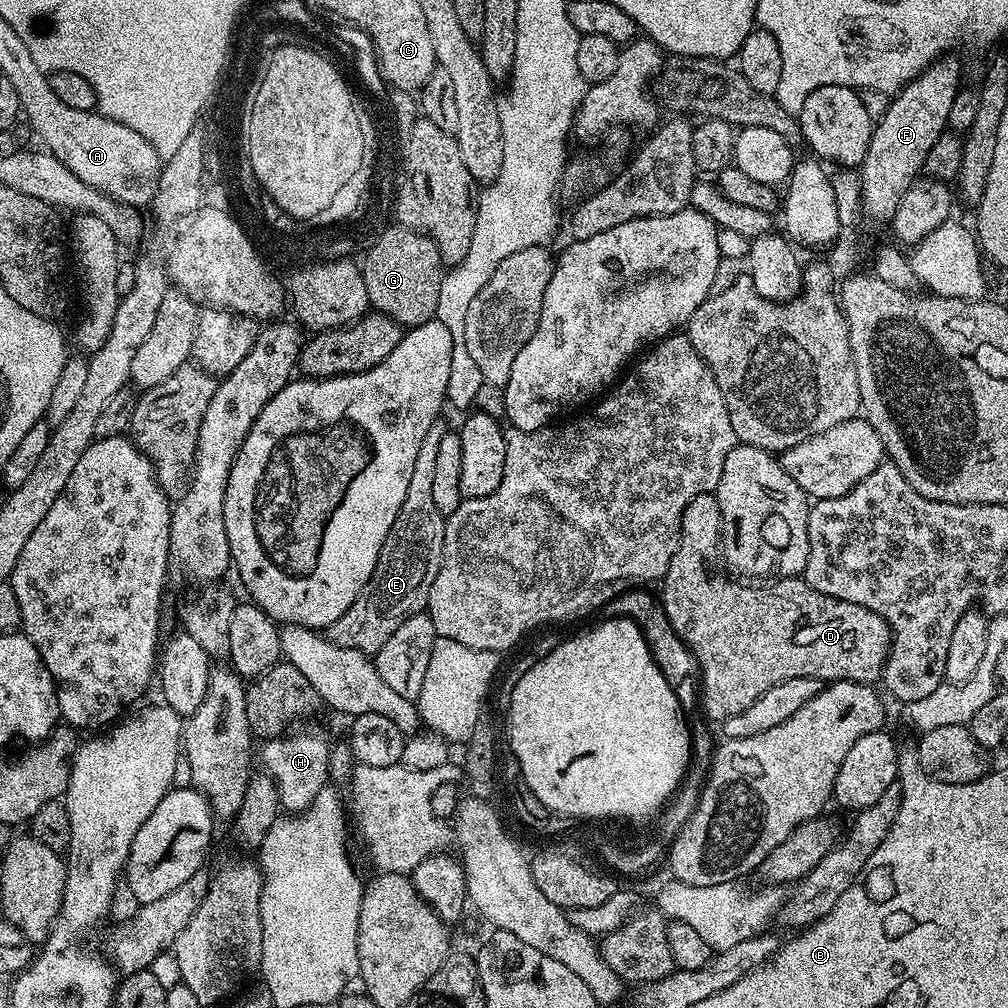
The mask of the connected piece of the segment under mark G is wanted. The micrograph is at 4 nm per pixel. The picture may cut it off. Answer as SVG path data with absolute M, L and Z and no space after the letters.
M388 226L362 259L368 303L373 309L394 318L405 329L417 328L433 319L438 306L438 290L446 271L438 246L429 236L403 226Z

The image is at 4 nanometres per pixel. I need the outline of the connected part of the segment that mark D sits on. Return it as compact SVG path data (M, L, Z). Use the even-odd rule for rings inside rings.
M713 493L698 494L698 498L690 498L690 506L682 510L682 530L680 531L680 541L678 550L674 550L674 558L670 558L670 566L666 570L662 587L664 596L662 603L666 618L670 618L670 626L683 639L688 641L688 646L696 656L698 665L698 680L702 685L702 708L703 715L712 722L722 722L727 716L742 714L746 706L754 706L766 690L778 686L778 682L786 682L790 678L814 678L821 682L835 682L838 680L853 680L859 684L875 685L884 675L884 663L888 661L888 654L892 650L892 628L874 610L866 610L866 606L858 606L854 602L846 602L838 598L830 598L818 590L814 590L803 578L772 578L767 582L745 582L740 578L727 580L725 565L722 563L722 553L720 551L720 527L722 518L718 510L718 502Z

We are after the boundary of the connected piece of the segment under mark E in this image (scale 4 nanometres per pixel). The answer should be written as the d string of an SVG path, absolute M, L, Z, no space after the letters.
M443 419L434 421L430 430L426 430L426 438L422 438L418 459L414 461L414 474L410 474L406 502L402 502L402 510L398 510L398 518L394 518L394 526L390 526L390 534L386 534L386 542L382 542L380 557L368 585L360 591L359 598L352 603L350 610L346 610L338 622L326 629L328 639L339 648L353 648L375 657L376 652L386 646L386 638L390 638L390 634L394 634L394 630L398 630L406 618L428 607L430 586L434 586L444 553L446 518L434 503L433 493L434 465L438 459L438 446L446 431L444 423Z

